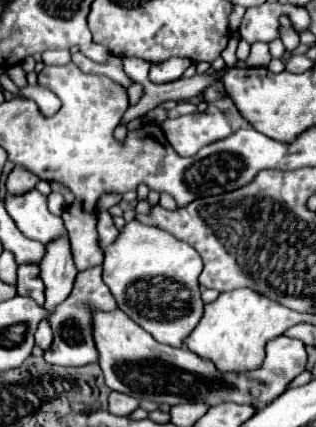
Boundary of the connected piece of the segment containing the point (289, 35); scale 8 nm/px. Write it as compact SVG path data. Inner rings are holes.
M281 17L279 19L279 39L283 41L287 51L293 51L299 45L299 35L291 23L289 17Z

